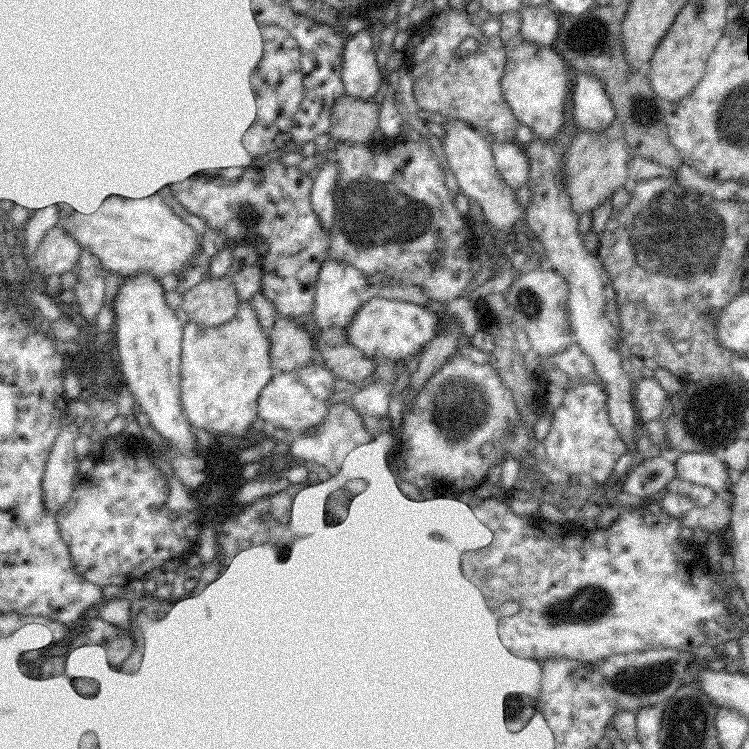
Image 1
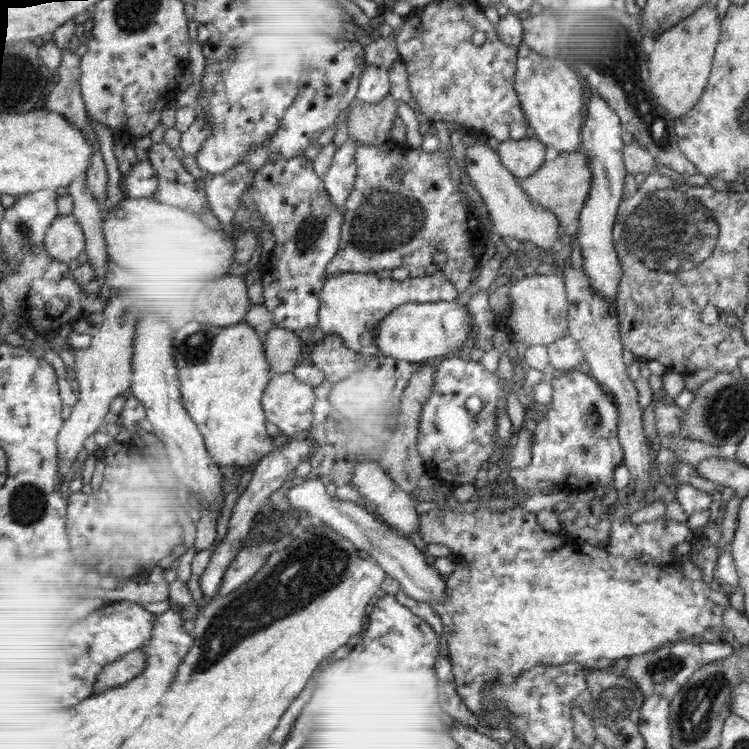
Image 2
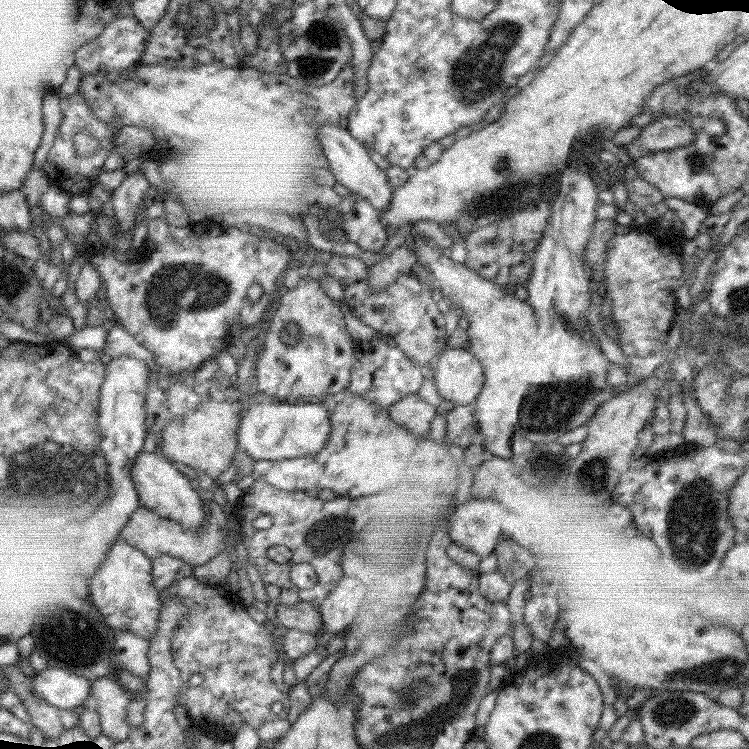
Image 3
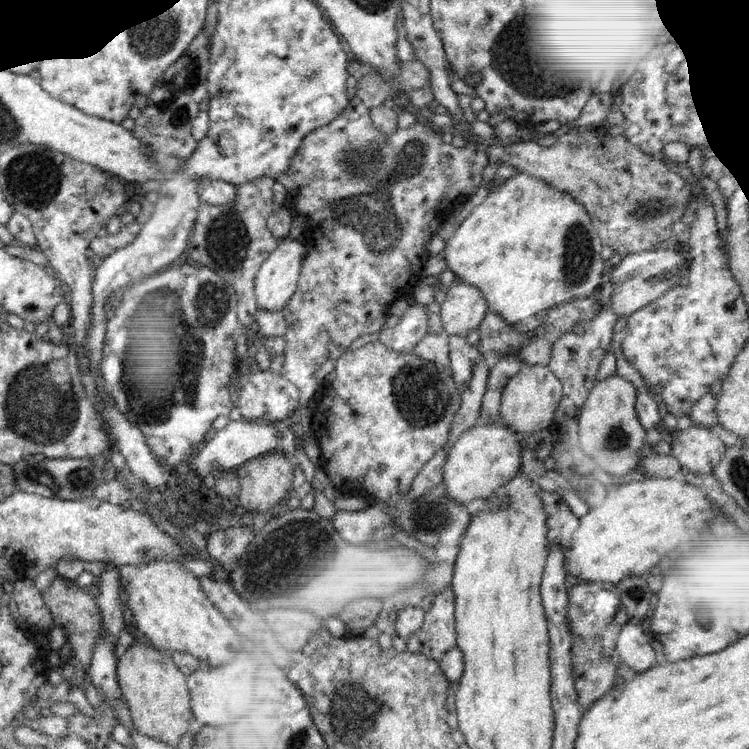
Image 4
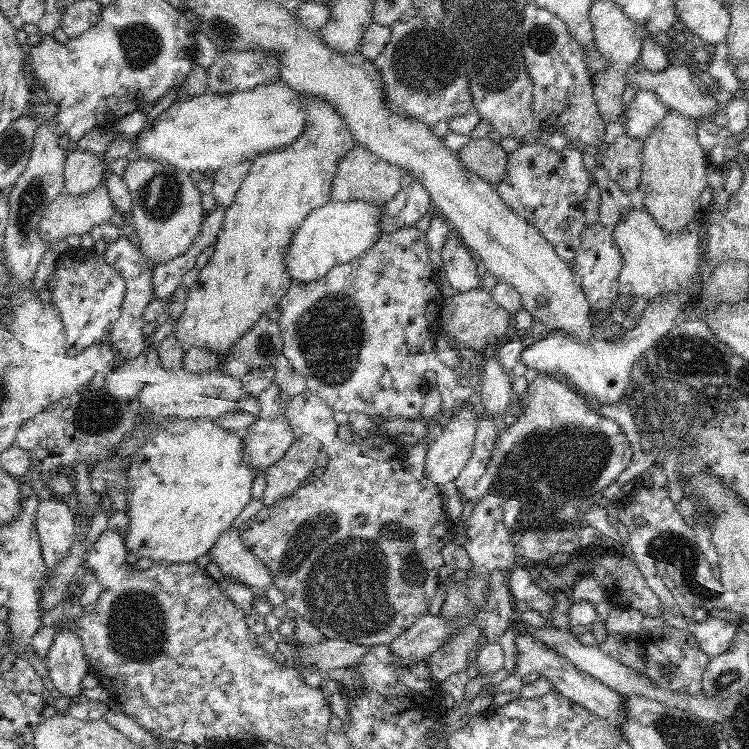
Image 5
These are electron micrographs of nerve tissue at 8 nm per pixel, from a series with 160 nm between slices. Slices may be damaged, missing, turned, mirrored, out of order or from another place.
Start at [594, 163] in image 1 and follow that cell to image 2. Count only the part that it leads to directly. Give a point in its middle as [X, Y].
[561, 186]

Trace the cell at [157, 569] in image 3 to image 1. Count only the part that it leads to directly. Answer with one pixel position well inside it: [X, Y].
[514, 163]

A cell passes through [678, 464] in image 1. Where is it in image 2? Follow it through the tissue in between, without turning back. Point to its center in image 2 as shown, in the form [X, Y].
[727, 473]

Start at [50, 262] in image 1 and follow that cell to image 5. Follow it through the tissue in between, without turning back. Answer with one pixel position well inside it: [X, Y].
[85, 172]

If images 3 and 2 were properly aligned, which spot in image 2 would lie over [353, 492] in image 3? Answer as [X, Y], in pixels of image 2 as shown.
[370, 276]

